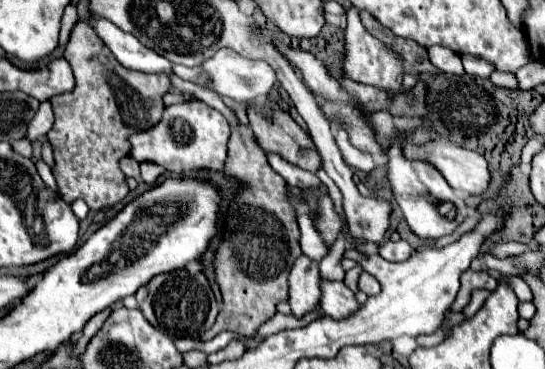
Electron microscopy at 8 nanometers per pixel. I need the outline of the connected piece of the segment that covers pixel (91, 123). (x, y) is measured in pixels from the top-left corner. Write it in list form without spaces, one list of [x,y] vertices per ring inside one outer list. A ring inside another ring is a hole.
[[[77,23],[73,27],[65,49],[65,59],[73,69],[75,89],[49,99],[55,111],[53,129],[47,133],[47,139],[51,141],[55,151],[55,165],[51,171],[57,181],[57,193],[67,203],[73,203],[75,199],[83,199],[91,211],[99,211],[115,203],[115,177],[107,177],[99,181],[99,173],[123,173],[119,161],[131,149],[129,135],[151,129],[159,123],[165,109],[163,95],[169,93],[171,83],[169,77],[163,73],[139,73],[119,65],[119,61],[115,61],[111,51],[103,45],[103,41],[99,41],[99,37],[95,37],[95,31],[91,31],[91,25],[87,23]]]

